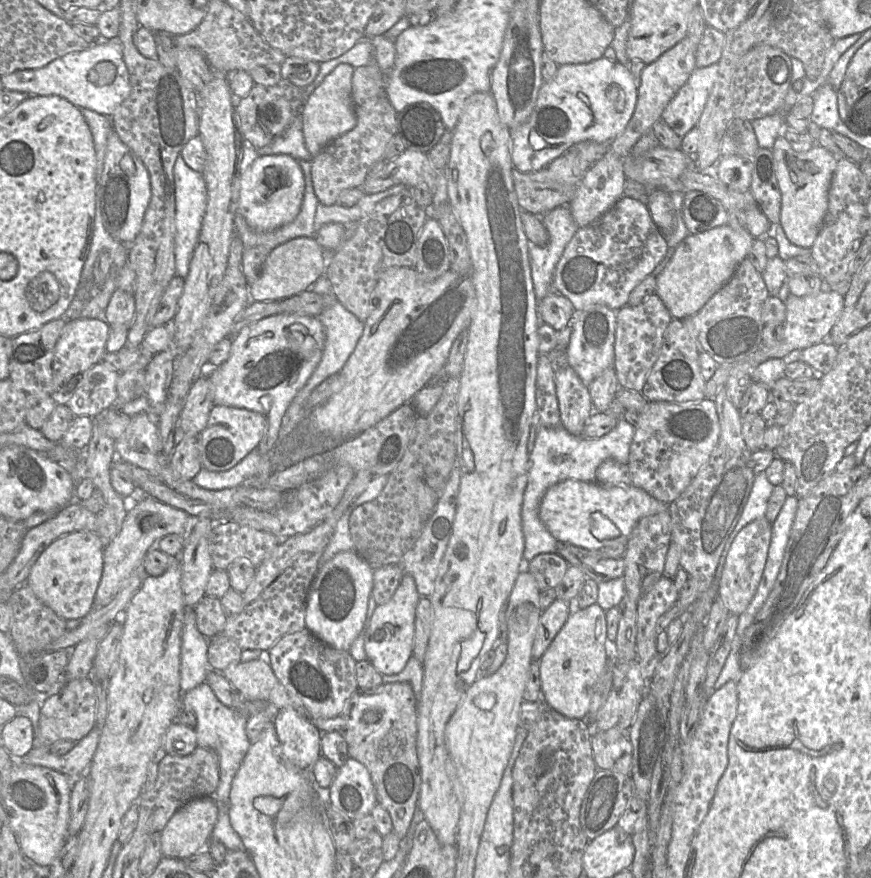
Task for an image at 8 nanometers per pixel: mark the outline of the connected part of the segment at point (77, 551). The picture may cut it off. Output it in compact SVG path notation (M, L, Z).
M92 531L71 532L52 542L34 563L26 584L35 595L64 620L82 619L93 608L103 571L105 544Z

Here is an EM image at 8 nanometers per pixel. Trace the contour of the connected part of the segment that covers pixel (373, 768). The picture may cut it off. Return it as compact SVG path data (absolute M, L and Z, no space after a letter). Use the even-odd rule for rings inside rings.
M406 682L381 684L376 688L357 689L346 703L344 710L334 718L310 718L321 732L338 732L348 745L348 754L362 763L370 773L375 788L377 804L389 812L393 831L400 839L404 839L413 819L422 782L421 768L417 755L417 699L413 688ZM366 711L375 711L379 720L374 724L363 721Z

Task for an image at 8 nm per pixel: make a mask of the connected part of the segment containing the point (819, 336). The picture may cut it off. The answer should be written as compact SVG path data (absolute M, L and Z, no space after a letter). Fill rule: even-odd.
M825 288L816 294L803 297L790 294L785 305L783 340L775 347L761 346L740 362L748 362L750 366L756 367L770 358L784 358L794 350L804 350L811 345L828 341L830 332L844 307L844 296L838 291Z

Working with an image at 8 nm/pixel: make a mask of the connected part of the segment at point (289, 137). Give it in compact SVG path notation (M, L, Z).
M298 114L286 131L271 144L257 150L258 156L286 154L298 160L312 161L313 157L305 146L302 115Z

